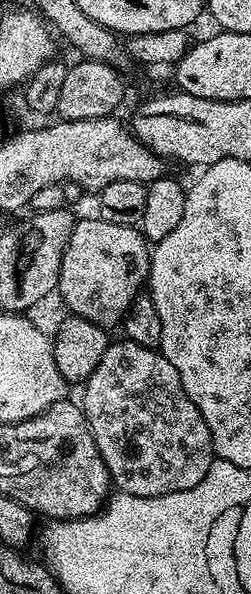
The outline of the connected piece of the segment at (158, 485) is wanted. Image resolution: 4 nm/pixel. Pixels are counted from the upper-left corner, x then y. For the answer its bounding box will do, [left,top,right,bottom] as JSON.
[82,339,214,497]

